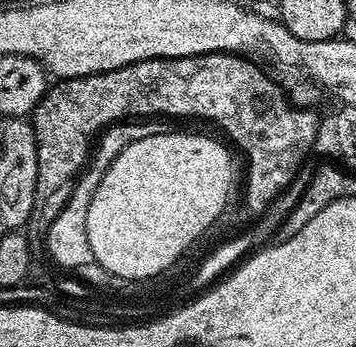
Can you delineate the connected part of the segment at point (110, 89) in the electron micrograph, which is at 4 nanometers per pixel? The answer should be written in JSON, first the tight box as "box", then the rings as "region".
{"box":[31,51,321,217],"region":[[[216,51],[210,55],[192,55],[191,57],[179,57],[178,59],[148,59],[132,63],[126,67],[120,67],[114,71],[104,71],[102,75],[84,75],[78,79],[62,79],[54,82],[46,90],[44,97],[39,101],[39,105],[33,111],[31,122],[35,141],[37,142],[37,180],[35,181],[35,204],[43,205],[49,203],[61,190],[64,192],[81,174],[86,166],[87,160],[95,146],[95,140],[101,132],[107,127],[112,127],[115,123],[132,120],[134,117],[169,117],[165,115],[186,115],[189,119],[210,119],[213,123],[218,123],[239,146],[245,150],[245,155],[249,158],[249,180],[245,183],[245,203],[249,206],[249,211],[253,217],[260,217],[272,207],[275,197],[287,184],[295,177],[297,170],[310,158],[309,150],[313,147],[313,142],[317,139],[317,130],[320,129],[321,123],[317,120],[316,110],[298,107],[291,102],[290,96],[281,92],[281,87],[277,83],[272,83],[259,68],[256,67],[252,58],[243,55],[234,55],[223,51]]]}

